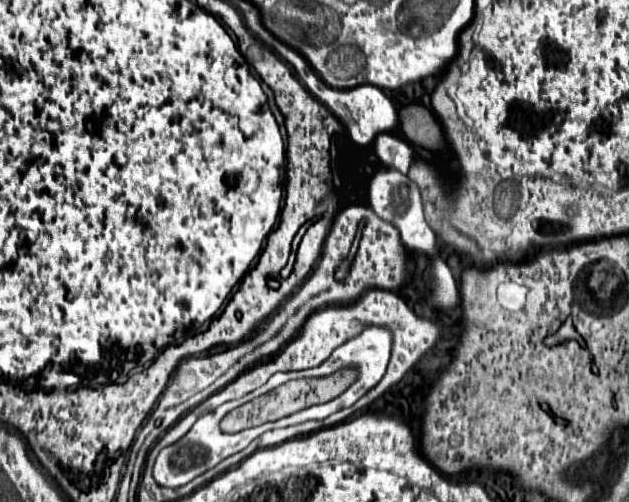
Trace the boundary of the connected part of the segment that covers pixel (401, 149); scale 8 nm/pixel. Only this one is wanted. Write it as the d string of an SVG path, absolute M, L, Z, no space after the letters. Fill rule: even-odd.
M381 132L375 138L373 146L375 146L375 154L379 156L379 160L385 166L393 166L399 172L407 174L413 158L415 158L415 154L413 154L413 148L405 140L397 138L397 136L389 134L389 132Z

